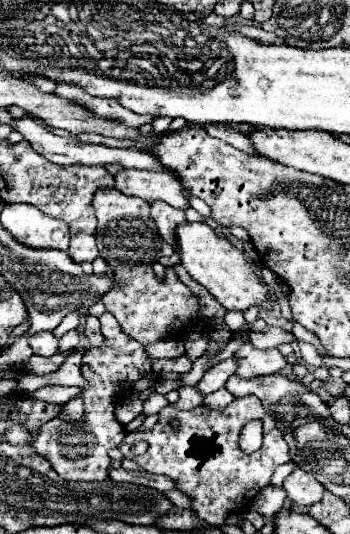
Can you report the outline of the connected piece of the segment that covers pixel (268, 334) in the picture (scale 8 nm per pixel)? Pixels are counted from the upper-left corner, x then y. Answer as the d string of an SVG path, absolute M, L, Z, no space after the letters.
M267 326L259 332L247 332L247 340L249 340L249 344L253 344L259 350L267 350L267 348L277 348L283 342L293 342L295 336L283 332L281 328Z

